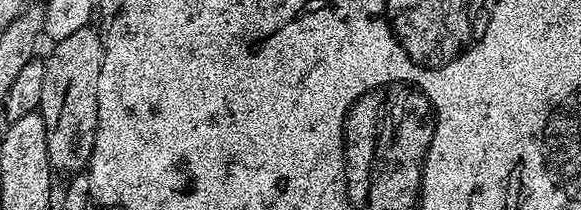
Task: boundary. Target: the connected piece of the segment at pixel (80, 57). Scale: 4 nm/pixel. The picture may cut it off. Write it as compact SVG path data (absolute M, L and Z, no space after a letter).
M86 28L59 40L44 59L43 100L39 112L47 124L47 156L58 175L80 175L93 155L92 139L97 129L99 72L103 68L105 44L100 33Z

